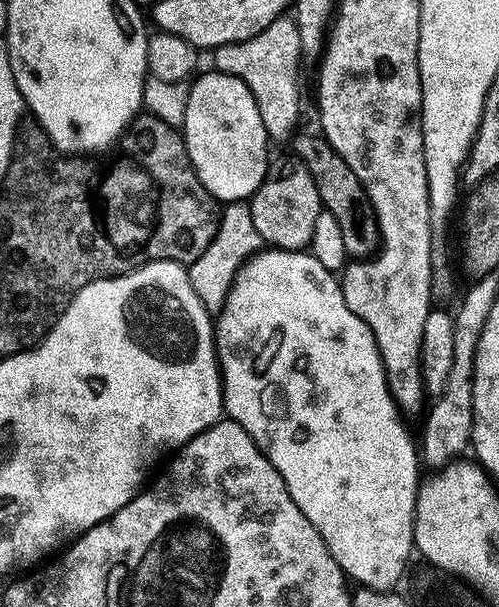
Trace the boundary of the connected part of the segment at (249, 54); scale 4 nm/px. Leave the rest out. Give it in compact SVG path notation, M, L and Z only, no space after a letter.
M283 16L260 36L247 42L237 42L234 46L221 46L213 51L212 58L219 71L239 78L252 92L260 108L260 120L268 132L271 143L289 143L299 129L298 117L302 114L302 90L298 87L298 57L304 51L298 23L293 17Z

